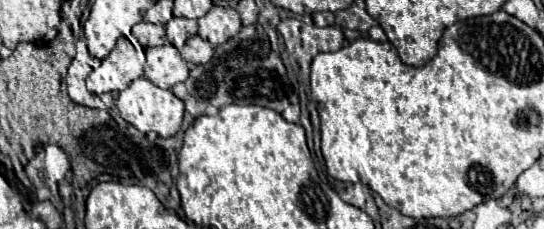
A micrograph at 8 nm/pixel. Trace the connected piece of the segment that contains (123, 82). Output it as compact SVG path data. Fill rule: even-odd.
M120 37L112 53L88 75L88 89L96 95L118 93L124 91L134 79L142 77L146 64L145 50L139 52L134 48L126 37Z

